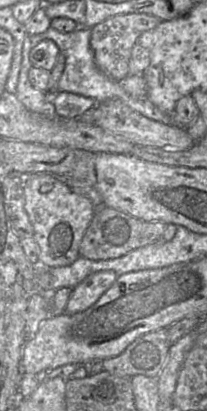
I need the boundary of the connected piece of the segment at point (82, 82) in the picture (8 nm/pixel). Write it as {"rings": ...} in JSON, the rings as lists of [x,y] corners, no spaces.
{"rings":[[[49,27],[47,31],[41,34],[32,35],[31,42],[33,47],[45,39],[54,41],[60,53],[65,58],[65,67],[58,83],[58,91],[79,94],[94,99],[97,103],[108,99],[120,99],[131,109],[139,114],[165,124],[174,124],[173,114],[166,114],[157,108],[147,98],[133,98],[120,85],[119,82],[106,76],[96,65],[94,53],[90,46],[91,28],[78,27],[70,33],[61,33],[56,29]]]}

